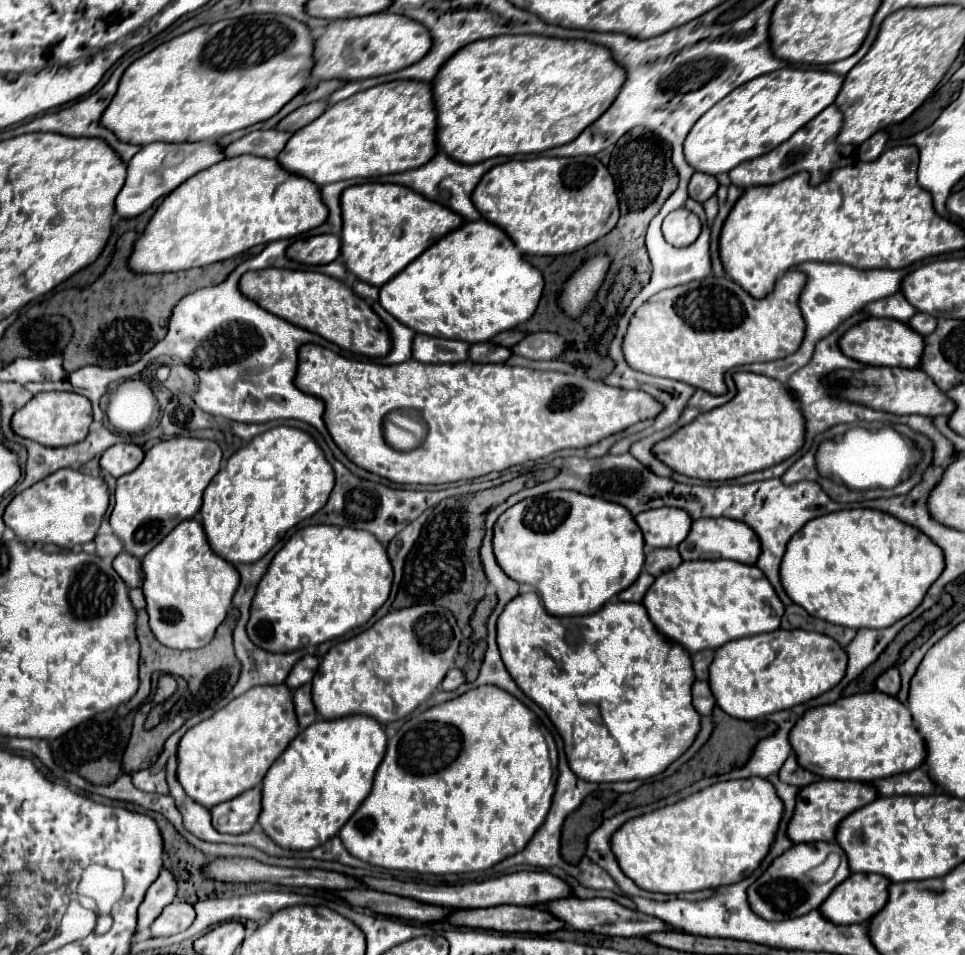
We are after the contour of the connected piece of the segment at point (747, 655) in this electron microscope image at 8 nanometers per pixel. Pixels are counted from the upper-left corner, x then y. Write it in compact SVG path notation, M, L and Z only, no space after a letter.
M773 630L727 642L715 652L709 684L717 704L733 718L755 720L829 692L847 670L845 650L829 636L807 630Z

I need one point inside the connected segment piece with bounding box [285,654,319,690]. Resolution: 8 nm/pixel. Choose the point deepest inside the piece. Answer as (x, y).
(303, 671)

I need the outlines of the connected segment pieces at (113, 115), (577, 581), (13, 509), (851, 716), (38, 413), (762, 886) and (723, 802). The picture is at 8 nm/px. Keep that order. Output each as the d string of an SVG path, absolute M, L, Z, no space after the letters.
M251 14L251 16L241 16L235 20L219 20L215 24L209 26L199 26L193 28L161 46L157 46L155 50L151 50L149 54L141 56L139 60L135 60L123 74L121 82L119 82L119 90L113 98L113 102L109 104L109 110L105 110L101 124L109 130L113 130L113 134L117 134L117 138L121 138L123 142L133 142L137 146L145 146L151 142L197 142L197 140L219 140L229 132L253 126L257 122L269 120L271 116L275 116L289 100L293 100L303 88L305 82L311 74L313 68L313 36L307 24L291 18L291 16L283 16L283 14Z
M555 490L543 496L527 498L499 516L495 522L493 550L499 566L519 584L531 584L553 616L583 616L603 608L609 598L629 588L641 574L645 540L635 518L615 502L585 496L575 490Z
M65 468L57 470L57 474L49 474L49 478L43 478L37 482L37 486L17 494L5 508L3 520L15 532L15 536L25 542L51 542L63 548L75 548L77 544L85 544L95 538L107 508L109 494L103 478Z
M865 692L811 708L795 724L789 742L797 760L821 778L875 782L919 768L925 762L925 740L917 732L911 712L895 696Z
M39 392L13 414L11 426L19 436L41 442L43 446L67 446L81 442L87 436L91 422L91 402L85 396L73 392Z
M837 842L795 844L785 854L781 854L779 858L775 858L773 864L761 874L761 878L755 884L749 886L747 896L749 896L749 904L751 904L753 912L759 914L765 920L787 920L787 918L797 918L797 916L803 916L803 914L819 908L825 902L825 898L819 898L819 896L827 896L833 886L813 884L809 880L809 872L813 868L817 868L819 864L823 864L825 858L831 852L837 852L841 856L841 866L839 866L839 872L837 872L837 884L841 884L851 874L851 870L849 870L845 852L843 852L843 848Z
M727 780L625 822L611 844L621 870L643 890L697 892L751 876L769 854L781 816L783 802L769 780Z

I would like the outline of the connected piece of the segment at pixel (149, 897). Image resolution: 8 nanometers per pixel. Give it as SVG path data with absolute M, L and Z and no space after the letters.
M163 868L159 878L149 886L145 900L139 906L139 920L137 920L139 928L137 928L137 932L151 926L153 920L161 914L161 910L175 900L175 896L177 896L177 880L167 868Z

